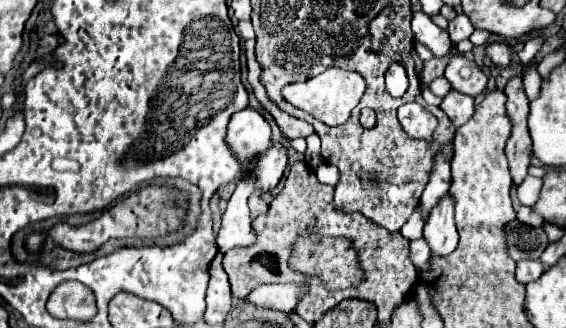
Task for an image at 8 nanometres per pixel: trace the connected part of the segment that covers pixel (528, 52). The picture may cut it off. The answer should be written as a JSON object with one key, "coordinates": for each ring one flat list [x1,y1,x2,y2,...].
{"coordinates":[[537,37,537,39,529,39,529,41,525,43,525,47,523,47,523,51,519,51,519,59,521,59,521,63,527,65,527,63,537,55,537,51,541,49,541,45,543,45,543,39,541,39,541,37]]}

